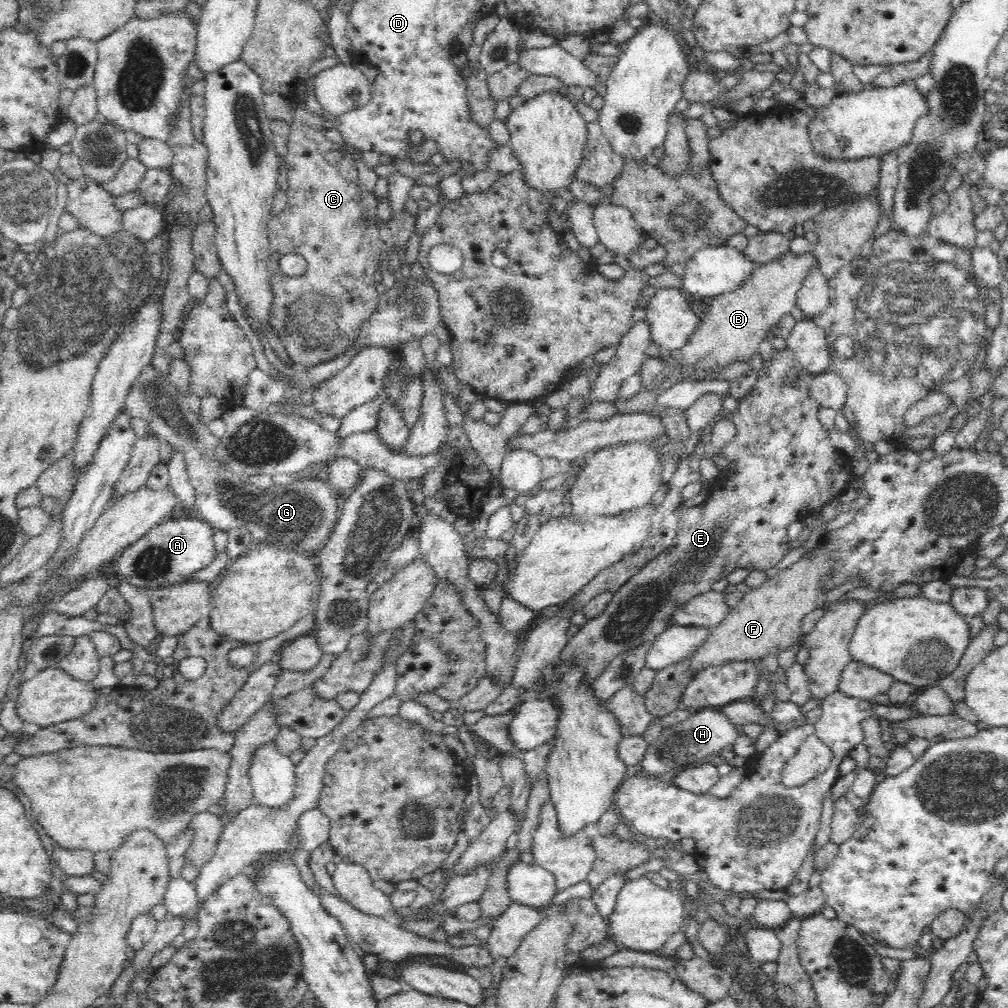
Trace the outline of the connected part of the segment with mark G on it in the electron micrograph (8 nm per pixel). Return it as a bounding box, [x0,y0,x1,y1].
[124,365,341,558]

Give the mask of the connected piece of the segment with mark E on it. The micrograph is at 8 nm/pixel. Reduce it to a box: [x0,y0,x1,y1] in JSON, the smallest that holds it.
[559,347,853,684]

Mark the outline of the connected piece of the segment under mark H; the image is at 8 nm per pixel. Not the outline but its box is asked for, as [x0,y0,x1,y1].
[639,708,740,778]

